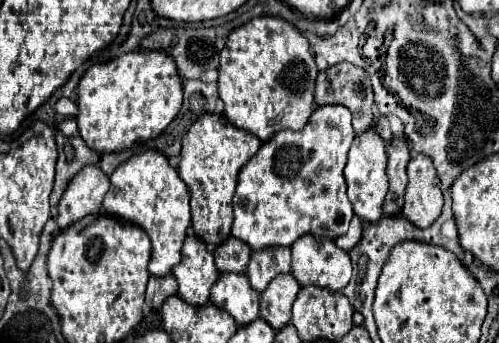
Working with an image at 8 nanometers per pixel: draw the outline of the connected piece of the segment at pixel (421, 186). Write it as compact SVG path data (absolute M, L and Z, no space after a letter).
M417 155L407 165L407 191L403 217L417 227L429 227L441 215L443 195L431 157Z

